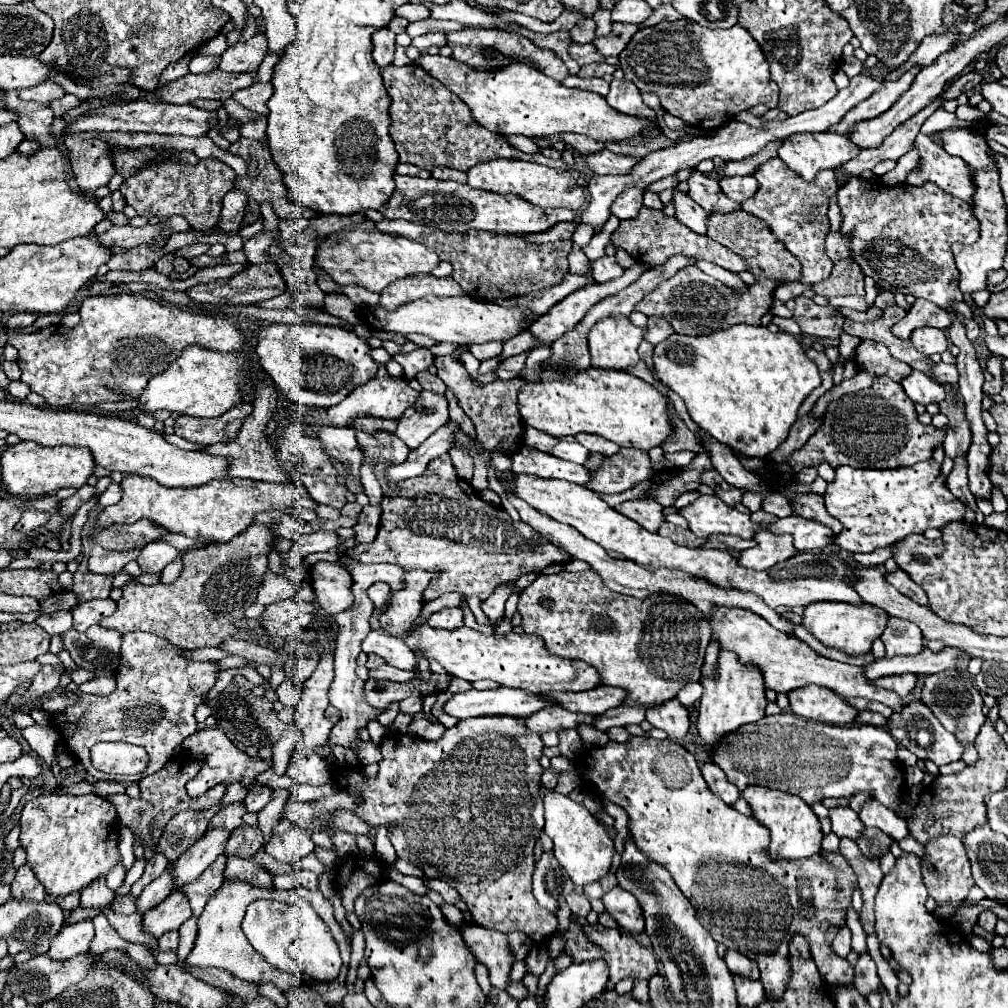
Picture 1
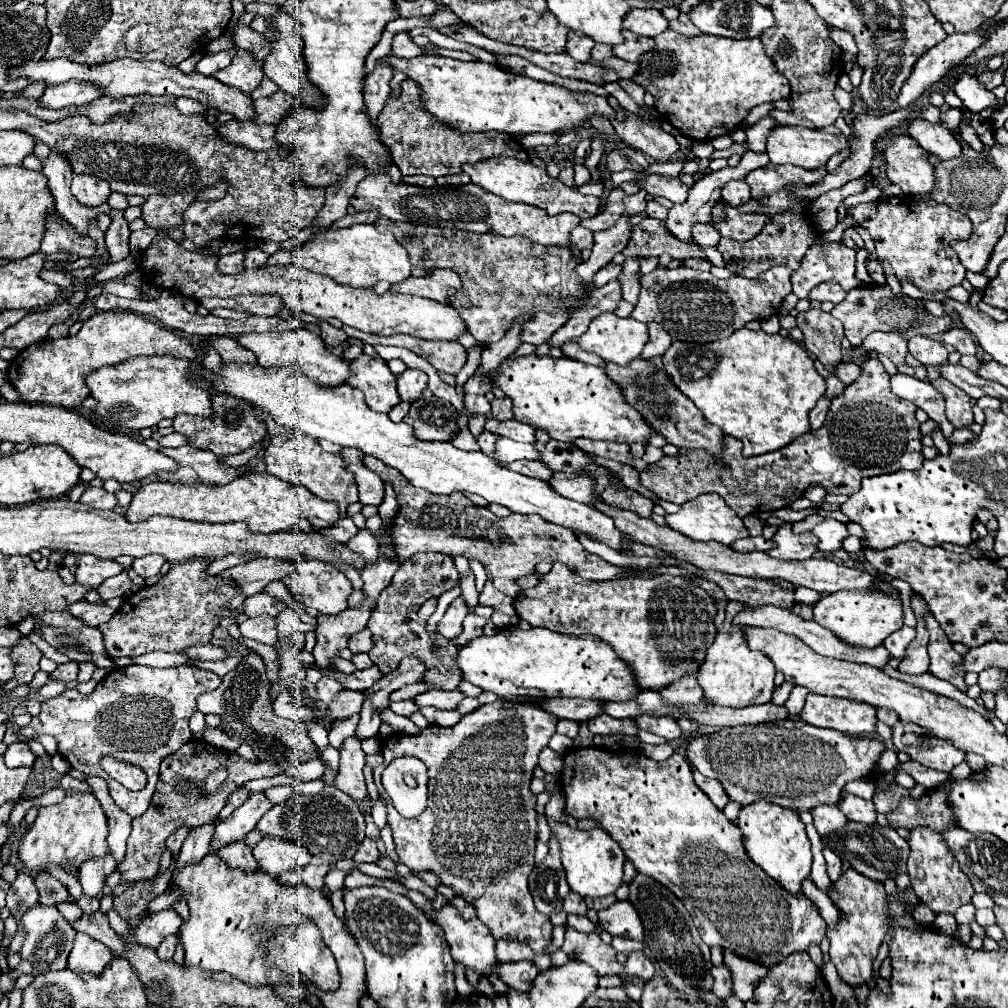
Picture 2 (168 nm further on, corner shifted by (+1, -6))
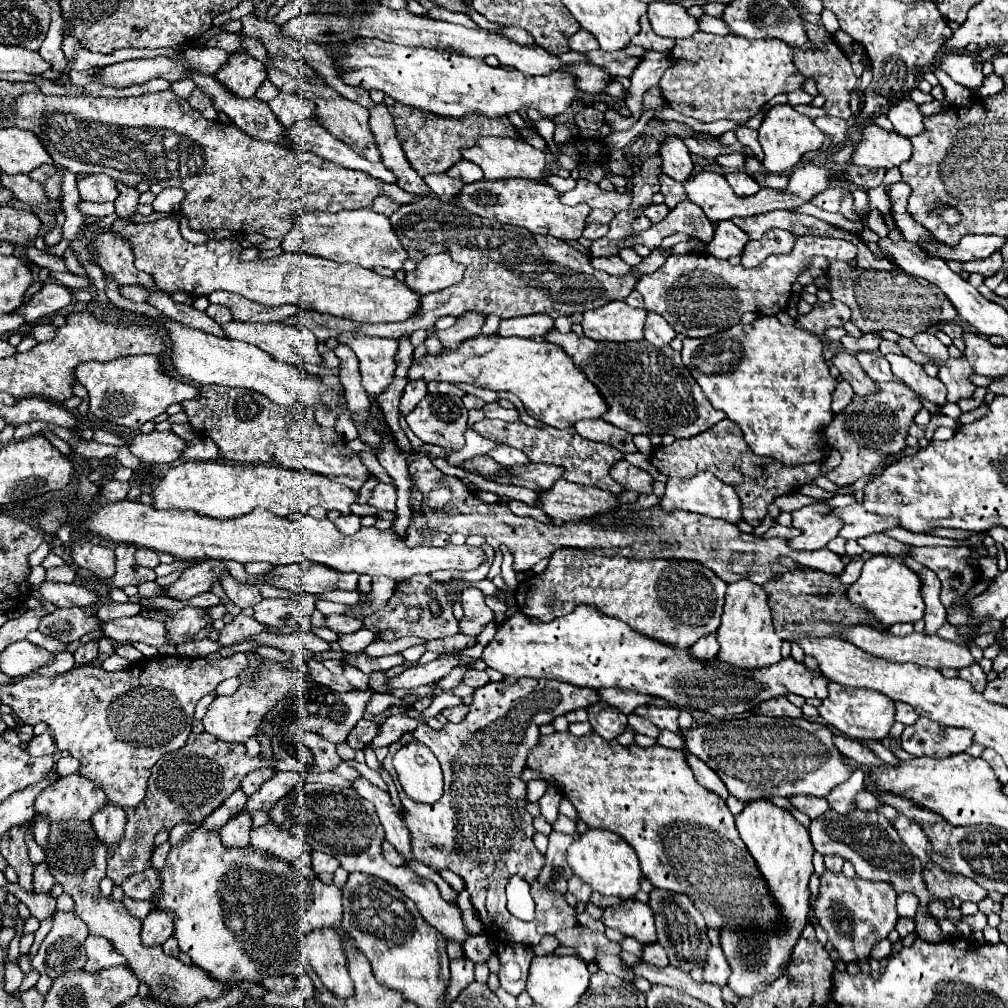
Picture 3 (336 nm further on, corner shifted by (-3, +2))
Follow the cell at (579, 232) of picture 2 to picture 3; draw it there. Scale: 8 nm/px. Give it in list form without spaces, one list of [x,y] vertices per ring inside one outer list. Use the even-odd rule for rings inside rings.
[[[588,224],[588,226],[584,228],[584,238],[588,238],[588,240],[598,240],[598,238],[602,238],[606,232],[608,232],[608,226]]]

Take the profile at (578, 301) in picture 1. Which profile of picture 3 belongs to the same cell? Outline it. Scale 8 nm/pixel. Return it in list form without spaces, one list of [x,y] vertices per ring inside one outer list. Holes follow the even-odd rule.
[[[534,314],[534,316],[522,316],[514,320],[502,320],[496,334],[498,336],[518,336],[518,338],[532,338],[532,336],[544,336],[552,328],[554,320],[546,314]]]

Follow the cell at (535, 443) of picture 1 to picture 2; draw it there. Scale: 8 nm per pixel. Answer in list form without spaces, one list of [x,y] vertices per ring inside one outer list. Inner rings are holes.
[[[494,418],[486,420],[486,430],[494,432],[494,434],[500,434],[500,436],[506,436],[506,438],[512,438],[516,442],[536,442],[536,436],[534,436],[534,428],[530,424],[522,424],[518,420],[508,420],[508,422],[498,422]]]

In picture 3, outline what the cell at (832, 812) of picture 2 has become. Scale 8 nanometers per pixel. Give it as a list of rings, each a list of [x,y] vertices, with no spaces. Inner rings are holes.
[[[792,796],[790,798],[792,806],[798,808],[800,812],[804,812],[808,818],[818,818],[828,810],[828,802],[826,798],[816,798],[816,796]]]

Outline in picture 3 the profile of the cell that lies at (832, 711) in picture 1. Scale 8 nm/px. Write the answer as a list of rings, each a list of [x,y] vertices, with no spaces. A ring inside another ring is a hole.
[[[830,684],[828,686],[830,696],[822,702],[822,706],[818,708],[820,718],[840,730],[844,736],[848,738],[868,738],[868,740],[882,740],[888,736],[896,714],[896,706],[888,696],[882,696],[880,692],[874,690],[866,690],[866,688],[846,688],[840,684]]]

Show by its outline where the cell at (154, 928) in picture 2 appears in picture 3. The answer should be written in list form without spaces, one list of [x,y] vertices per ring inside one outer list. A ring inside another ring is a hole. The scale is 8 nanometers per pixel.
[[[152,910],[142,920],[142,944],[162,946],[174,932],[174,916],[164,910]]]

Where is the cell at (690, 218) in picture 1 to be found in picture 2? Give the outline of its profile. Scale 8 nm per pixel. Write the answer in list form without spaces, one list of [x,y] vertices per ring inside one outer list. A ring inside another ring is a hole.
[[[694,224],[692,238],[700,246],[716,246],[718,240],[720,240],[720,234],[718,234],[718,230],[712,228],[712,224]]]

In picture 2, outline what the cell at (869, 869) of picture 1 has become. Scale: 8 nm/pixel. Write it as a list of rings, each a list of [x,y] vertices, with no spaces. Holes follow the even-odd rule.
[[[854,868],[842,872],[834,886],[836,892],[832,892],[830,898],[840,908],[844,918],[826,930],[830,940],[830,960],[838,968],[840,978],[852,988],[858,988],[872,978],[872,962],[886,934],[886,892],[882,882],[870,880],[860,872],[854,872]]]

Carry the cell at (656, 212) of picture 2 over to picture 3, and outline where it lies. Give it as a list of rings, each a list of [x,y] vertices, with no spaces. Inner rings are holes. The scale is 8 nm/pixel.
[[[650,204],[650,206],[644,210],[644,214],[648,216],[648,220],[650,220],[652,224],[658,224],[660,220],[666,218],[668,206],[666,206],[666,204]]]

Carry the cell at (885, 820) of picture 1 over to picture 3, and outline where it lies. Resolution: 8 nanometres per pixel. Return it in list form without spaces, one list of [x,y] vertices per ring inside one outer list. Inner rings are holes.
[[[856,770],[846,782],[838,784],[834,792],[826,798],[830,808],[836,810],[838,814],[850,814],[854,810],[854,796],[864,788],[864,772]]]

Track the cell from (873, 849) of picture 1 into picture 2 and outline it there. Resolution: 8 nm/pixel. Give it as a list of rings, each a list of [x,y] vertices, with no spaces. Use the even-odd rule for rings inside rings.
[[[848,822],[844,830],[826,836],[834,852],[842,858],[848,860],[854,870],[860,874],[872,878],[872,880],[886,880],[894,878],[902,872],[906,872],[906,860],[908,860],[908,842],[896,834],[892,826],[880,826],[880,824],[858,824],[858,822]]]

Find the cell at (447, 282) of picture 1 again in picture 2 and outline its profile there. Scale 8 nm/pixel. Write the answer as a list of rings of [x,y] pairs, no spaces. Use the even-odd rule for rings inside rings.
[[[434,270],[428,276],[422,278],[408,278],[404,282],[392,284],[390,292],[396,294],[414,294],[414,296],[422,296],[422,298],[430,298],[436,302],[446,302],[448,290],[462,290],[462,282],[460,276],[452,270]]]

